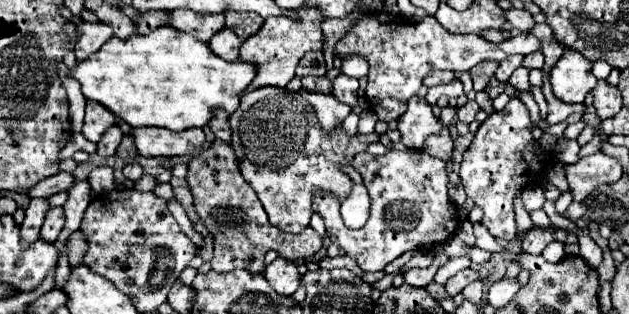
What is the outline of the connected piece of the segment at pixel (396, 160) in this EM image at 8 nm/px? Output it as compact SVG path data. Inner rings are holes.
M395 151L385 155L359 153L353 161L361 173L371 197L371 217L363 229L349 229L340 214L340 202L331 193L315 197L313 209L325 219L327 231L337 237L345 253L357 261L363 271L383 271L387 263L411 249L429 249L433 243L447 241L457 231L457 209L447 195L445 161L421 151Z

